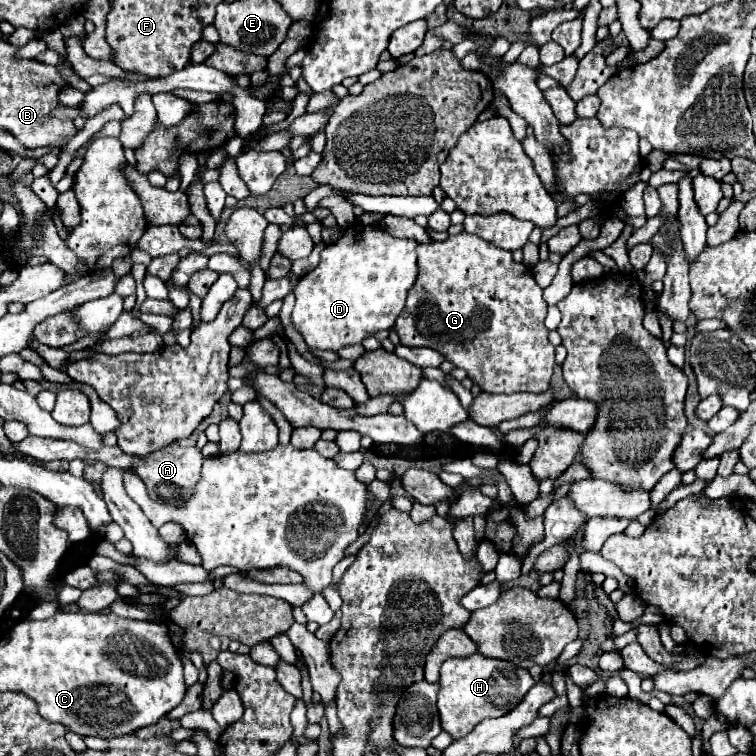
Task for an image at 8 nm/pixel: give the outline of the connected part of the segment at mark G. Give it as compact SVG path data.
M460 232L456 236L450 236L444 242L432 242L432 244L420 244L418 246L418 278L414 282L414 286L408 292L406 298L406 306L402 310L402 316L396 320L394 330L400 336L400 342L404 346L428 346L432 350L440 350L440 354L452 362L458 368L464 368L468 372L468 378L478 384L482 388L482 392L488 394L514 394L514 392L544 392L550 386L550 378L552 378L552 370L554 370L554 346L548 340L548 328L544 326L544 318L546 318L546 308L548 304L542 298L542 288L536 284L532 268L518 264L512 260L512 252L502 250L486 240L482 240L480 236L468 234L468 232Z

